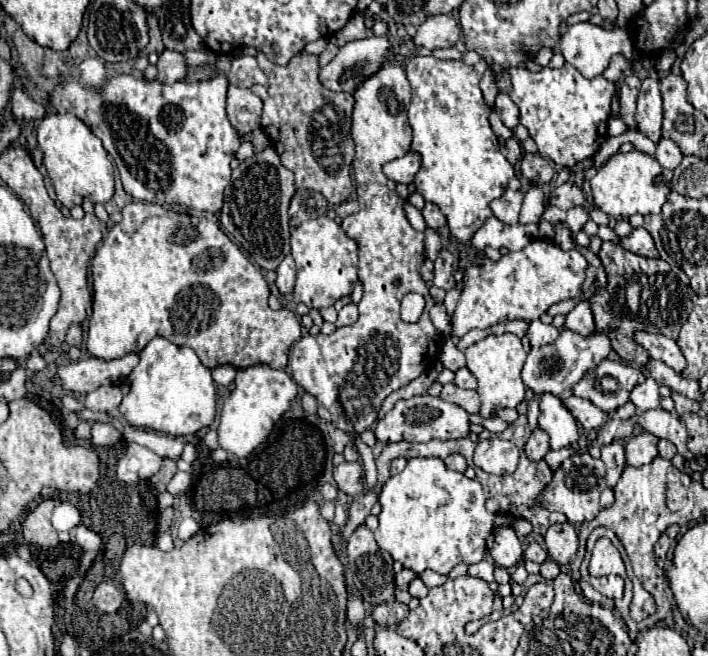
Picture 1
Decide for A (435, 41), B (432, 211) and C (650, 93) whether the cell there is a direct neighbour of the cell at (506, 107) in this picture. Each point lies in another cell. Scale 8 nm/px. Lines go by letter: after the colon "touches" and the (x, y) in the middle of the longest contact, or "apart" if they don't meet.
A: apart
B: apart
C: apart

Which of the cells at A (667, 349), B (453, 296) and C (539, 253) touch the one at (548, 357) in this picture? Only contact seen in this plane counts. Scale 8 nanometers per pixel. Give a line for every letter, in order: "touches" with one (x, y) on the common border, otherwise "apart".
A: apart
B: apart
C: apart

